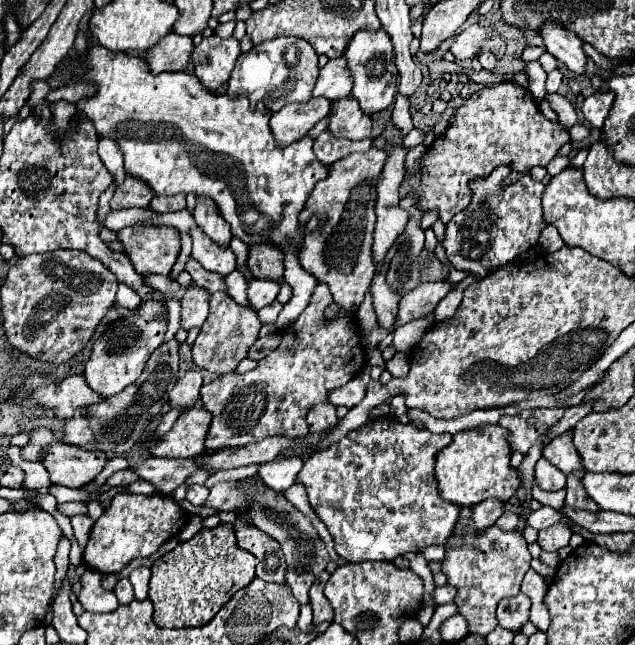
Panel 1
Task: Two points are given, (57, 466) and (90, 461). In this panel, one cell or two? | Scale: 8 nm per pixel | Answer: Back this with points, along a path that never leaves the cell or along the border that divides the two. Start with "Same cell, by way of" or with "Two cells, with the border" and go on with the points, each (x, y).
Same cell, by way of (76, 464)

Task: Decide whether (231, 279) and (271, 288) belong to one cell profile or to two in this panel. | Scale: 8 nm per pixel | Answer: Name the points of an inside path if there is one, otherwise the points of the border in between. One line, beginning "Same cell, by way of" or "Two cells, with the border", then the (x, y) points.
Two cells, with the border (247, 281), (247, 285), (249, 285), (248, 299), (251, 302), (252, 308)

